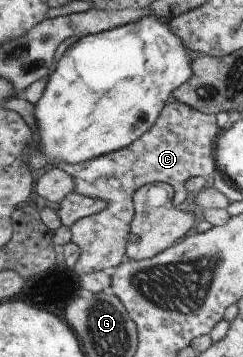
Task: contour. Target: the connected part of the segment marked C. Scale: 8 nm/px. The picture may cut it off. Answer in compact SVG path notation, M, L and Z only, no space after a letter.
M174 101L165 103L156 121L140 137L132 141L130 145L115 152L101 155L98 158L89 159L81 164L54 163L54 166L73 177L75 186L72 192L91 198L100 198L109 203L101 212L80 218L70 226L70 241L80 249L79 257L71 267L77 276L85 273L99 272L100 270L113 270L124 259L130 220L133 216L133 201L131 197L134 191L141 185L168 183L173 189L173 200L170 204L176 207L186 199L188 192L184 188L184 182L187 179L198 175L206 179L212 176L212 173L215 171L213 141L219 130L216 126L214 115L202 113L195 110L192 106Z

